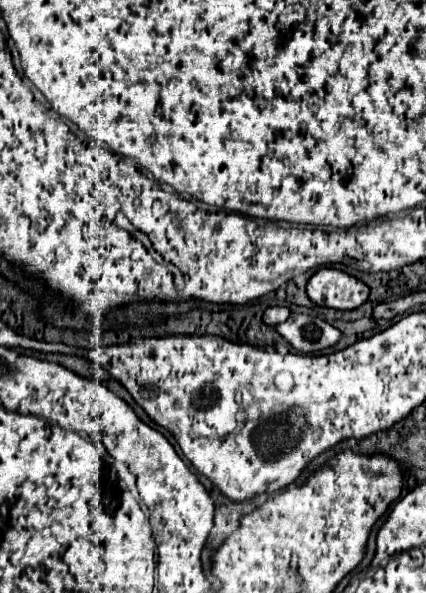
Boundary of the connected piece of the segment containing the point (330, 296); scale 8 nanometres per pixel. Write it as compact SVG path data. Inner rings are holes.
M322 268L310 278L308 296L320 306L352 310L368 300L370 288L344 270Z

